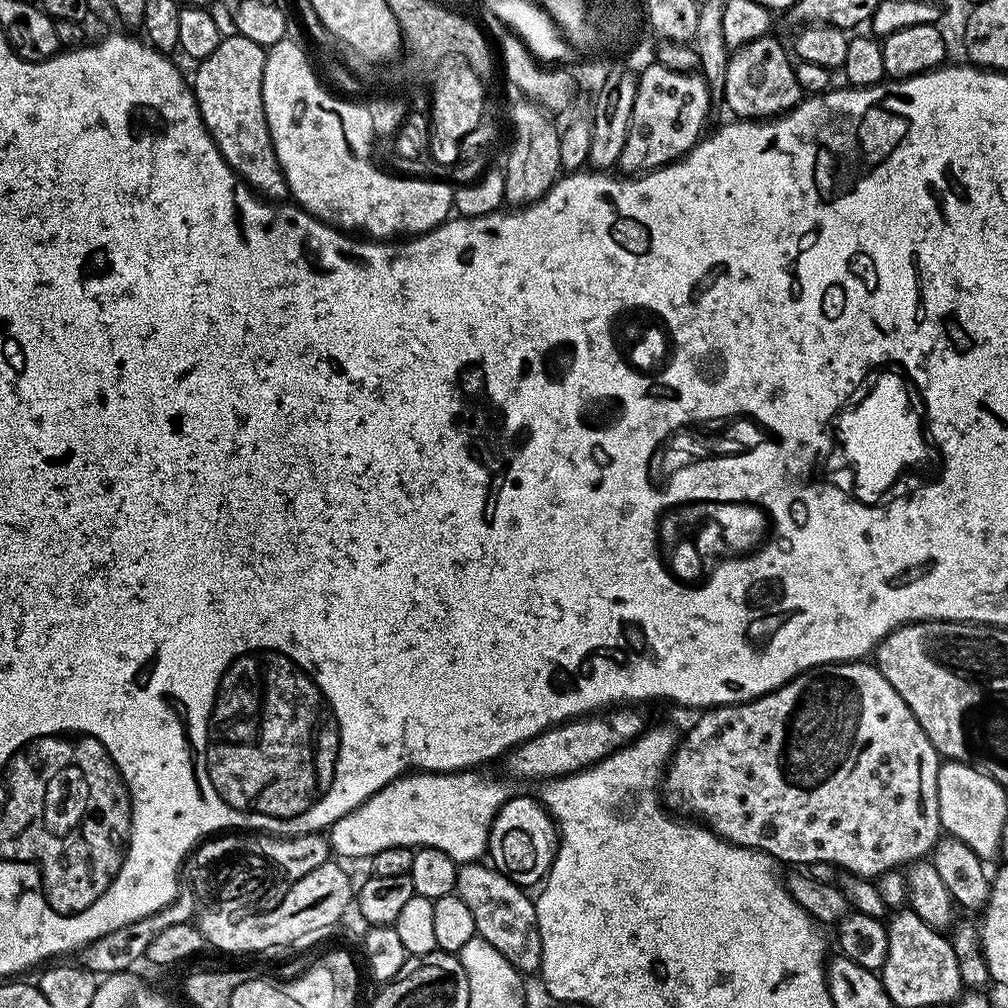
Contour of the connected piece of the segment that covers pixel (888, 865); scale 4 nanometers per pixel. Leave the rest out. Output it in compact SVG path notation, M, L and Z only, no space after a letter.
M871 663L823 664L798 674L790 682L767 692L765 696L748 700L744 704L710 708L697 716L700 717L697 718L696 725L685 736L683 733L668 762L662 777L662 803L667 811L699 822L722 840L765 852L781 865L807 866L814 862L828 862L853 876L878 878L883 872L891 872L927 857L942 836L938 814L938 770L942 757L930 738L926 738L926 730L922 730L918 718L914 718L910 706L902 702L898 690L894 690L894 686L890 686L890 682L886 682L883 674Z

